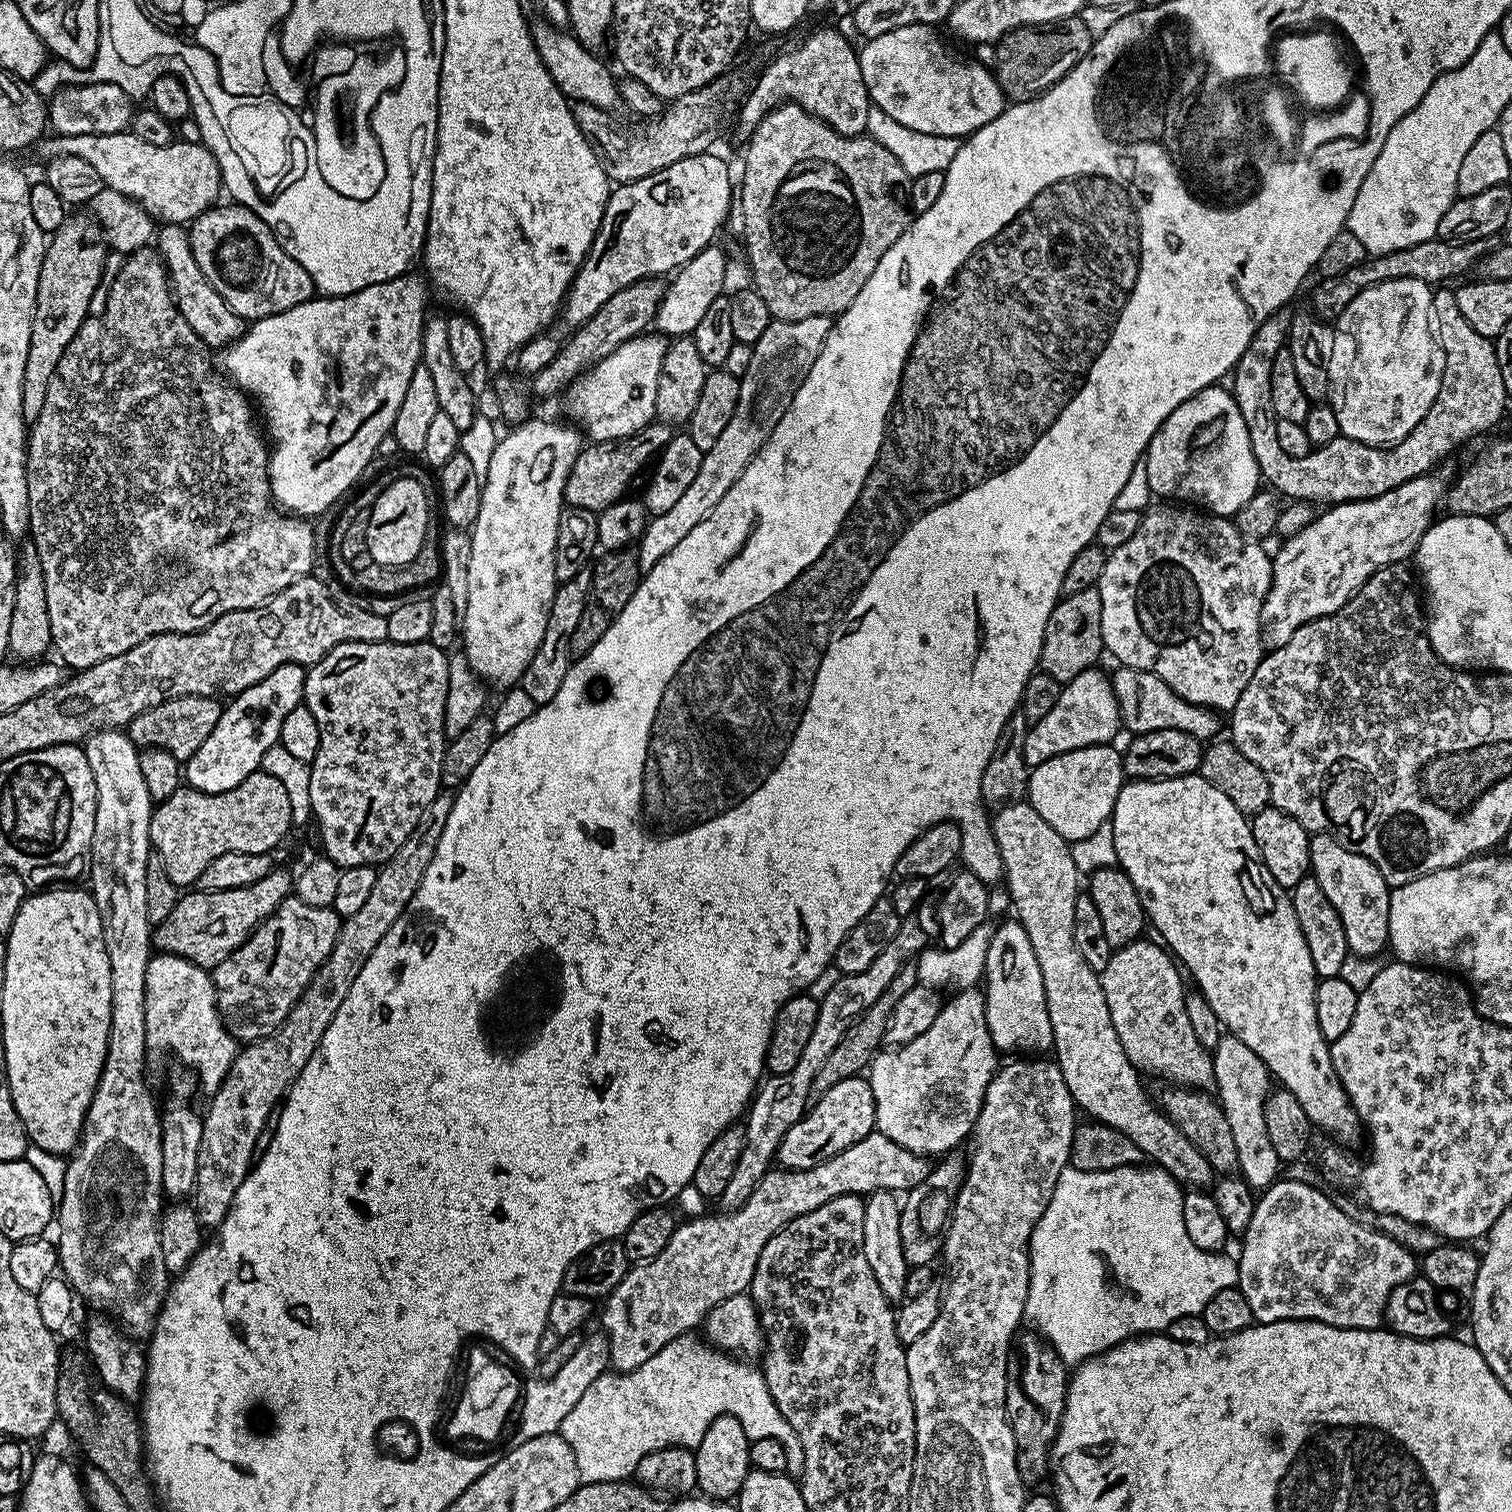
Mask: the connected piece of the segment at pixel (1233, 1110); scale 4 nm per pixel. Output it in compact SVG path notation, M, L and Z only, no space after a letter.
M1231 1034L1221 1035L1218 1046L1211 1049L1214 1066L1215 1095L1220 1101L1220 1109L1226 1114L1226 1122L1230 1122L1233 1131L1234 1146L1237 1147L1239 1173L1253 1190L1270 1185L1278 1174L1282 1161L1270 1145L1267 1137L1264 1118L1264 1098L1270 1091L1270 1073L1268 1067L1242 1042Z

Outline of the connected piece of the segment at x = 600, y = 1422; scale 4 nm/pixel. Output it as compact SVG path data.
M685 1334L677 1340L670 1341L650 1362L642 1362L632 1372L605 1374L599 1376L582 1394L578 1406L566 1414L560 1427L560 1436L570 1442L570 1450L574 1450L574 1462L578 1462L578 1474L586 1484L594 1482L614 1482L626 1480L636 1475L638 1462L646 1458L646 1454L654 1454L654 1450L663 1448L691 1448L695 1450L710 1430L710 1422L719 1416L733 1416L742 1422L742 1430L746 1430L749 1441L762 1438L774 1438L786 1450L786 1473L793 1480L800 1482L804 1478L804 1451L802 1442L786 1422L782 1410L770 1398L770 1390L764 1381L763 1371L759 1367L751 1368L751 1363L737 1358L719 1348L712 1347L699 1335Z

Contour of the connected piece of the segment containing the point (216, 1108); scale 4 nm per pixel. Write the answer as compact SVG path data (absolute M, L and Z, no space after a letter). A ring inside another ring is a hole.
M442 790L434 802L422 810L418 826L414 826L414 830L410 830L410 838L398 846L398 854L379 865L373 890L362 910L358 910L358 914L350 914L341 923L334 950L326 962L322 962L302 998L292 1005L280 1029L266 1038L245 1043L237 1051L236 1061L228 1071L228 1077L220 1083L220 1089L211 1093L209 1100L212 1101L202 1112L202 1146L198 1146L198 1174L194 1189L196 1218L205 1229L219 1228L226 1218L234 1202L234 1194L238 1194L238 1186L242 1186L252 1170L254 1144L270 1112L276 1110L287 1096L298 1074L302 1074L302 1066L310 1062L310 1054L314 1054L318 1042L322 1042L326 1026L330 1026L334 1014L338 1014L338 1006L342 1006L346 994L350 994L354 978L358 978L362 966L366 966L366 958L374 954L374 946L386 938L386 930L398 922L402 910L406 910L410 898L414 898L422 882L422 874L426 874L426 866L430 866L430 858L434 858L434 850L438 850L438 838L442 838L442 830L446 830L446 818L450 818L453 799L451 791Z

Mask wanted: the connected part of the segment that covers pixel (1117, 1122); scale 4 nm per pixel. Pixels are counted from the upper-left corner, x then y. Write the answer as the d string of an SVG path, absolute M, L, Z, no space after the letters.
M1028 802L1005 803L997 807L995 812L990 820L992 833L1002 854L1011 907L1015 919L1019 920L1030 938L1030 946L1034 946L1034 958L1038 958L1038 966L1042 970L1046 1010L1050 1014L1052 1027L1054 1063L1060 1067L1062 1078L1077 1109L1083 1115L1085 1112L1088 1115L1085 1117L1091 1118L1095 1123L1105 1124L1126 1134L1126 1138L1130 1138L1130 1142L1134 1142L1134 1146L1138 1146L1138 1150L1142 1150L1153 1165L1166 1169L1185 1189L1211 1189L1214 1173L1210 1162L1206 1162L1206 1157L1198 1151L1198 1146L1194 1146L1194 1142L1190 1142L1190 1138L1186 1138L1186 1134L1182 1134L1182 1130L1178 1130L1178 1126L1168 1120L1154 1103L1153 1097L1151 1100L1144 1093L1141 1073L1130 1062L1130 1058L1126 1058L1126 1050L1122 1050L1122 1042L1118 1042L1118 1030L1114 1030L1114 1022L1110 1022L1110 1006L1106 1006L1100 973L1086 966L1086 958L1082 958L1082 954L1078 954L1078 946L1074 946L1074 902L1082 888L1082 876L1074 866L1069 842Z

